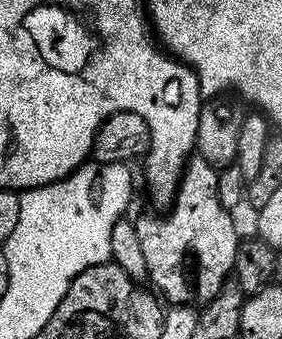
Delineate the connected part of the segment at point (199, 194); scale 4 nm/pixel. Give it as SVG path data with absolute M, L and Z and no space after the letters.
M200 157L190 158L189 165L185 168L185 177L175 195L177 204L173 207L173 215L167 216L166 219L136 220L149 270L148 282L154 283L152 286L166 300L169 298L174 308L196 308L197 303L207 305L215 301L215 297L219 297L219 293L230 282L236 269L236 257L243 239L242 236L237 236L237 227L233 224L228 209L221 204L221 179L217 175L220 175L218 168L211 166L207 160Z

